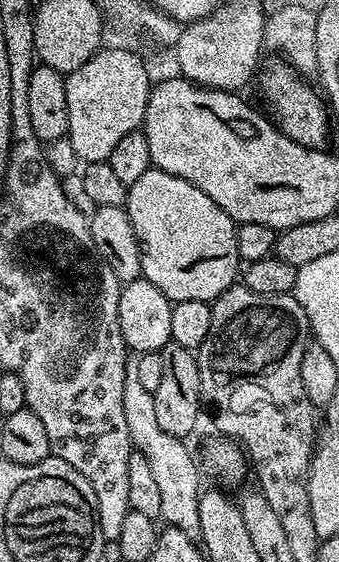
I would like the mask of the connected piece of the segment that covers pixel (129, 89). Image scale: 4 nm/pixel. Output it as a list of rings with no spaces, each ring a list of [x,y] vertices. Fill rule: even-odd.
[[[102,48],[87,60],[87,64],[79,64],[65,79],[67,88],[67,112],[69,113],[69,132],[67,142],[73,145],[73,150],[82,158],[82,163],[104,162],[111,156],[111,148],[127,136],[127,132],[142,129],[147,104],[149,103],[149,70],[145,62],[137,54],[129,50],[108,50]]]

